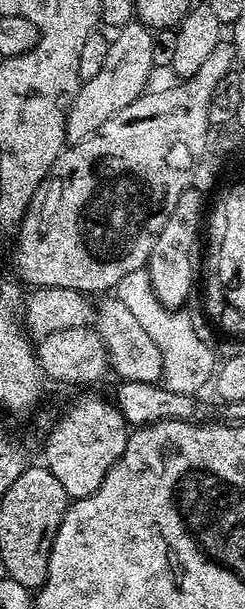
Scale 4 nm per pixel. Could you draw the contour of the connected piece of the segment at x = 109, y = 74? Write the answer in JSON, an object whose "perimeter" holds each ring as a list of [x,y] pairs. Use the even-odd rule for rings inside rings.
{"perimeter":[[[128,25],[120,28],[112,36],[107,49],[107,61],[103,61],[103,69],[95,73],[95,77],[84,80],[77,94],[78,101],[74,103],[65,122],[65,142],[72,145],[91,137],[119,109],[123,109],[148,88],[148,81],[153,73],[153,56],[157,48],[153,41],[154,32],[144,25]],[[137,26],[137,27],[135,27]],[[84,99],[93,99],[93,103],[84,103]]]}

